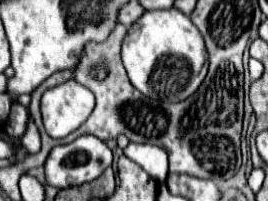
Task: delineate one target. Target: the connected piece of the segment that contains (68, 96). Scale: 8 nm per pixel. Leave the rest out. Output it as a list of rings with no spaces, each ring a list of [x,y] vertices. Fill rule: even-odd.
[[[64,82],[44,92],[42,120],[52,138],[64,138],[80,128],[94,110],[94,94],[78,82]]]

